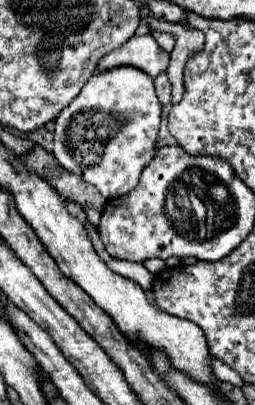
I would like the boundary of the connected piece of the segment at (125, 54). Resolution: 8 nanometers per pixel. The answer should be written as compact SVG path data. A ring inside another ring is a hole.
M146 34L146 36L134 36L124 46L102 56L94 72L106 72L118 66L136 66L148 76L156 78L160 72L166 72L168 62L170 54L162 50L150 34Z

